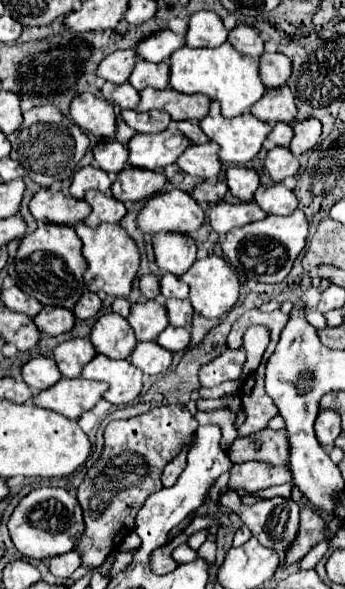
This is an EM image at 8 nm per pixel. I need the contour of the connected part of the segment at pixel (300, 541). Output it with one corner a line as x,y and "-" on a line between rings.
312,505
304,507
300,511
300,533
298,533
298,539
286,551
286,565
294,565
312,547
316,547
320,541
324,541
326,539
326,531
328,531
328,525
322,519
322,515

